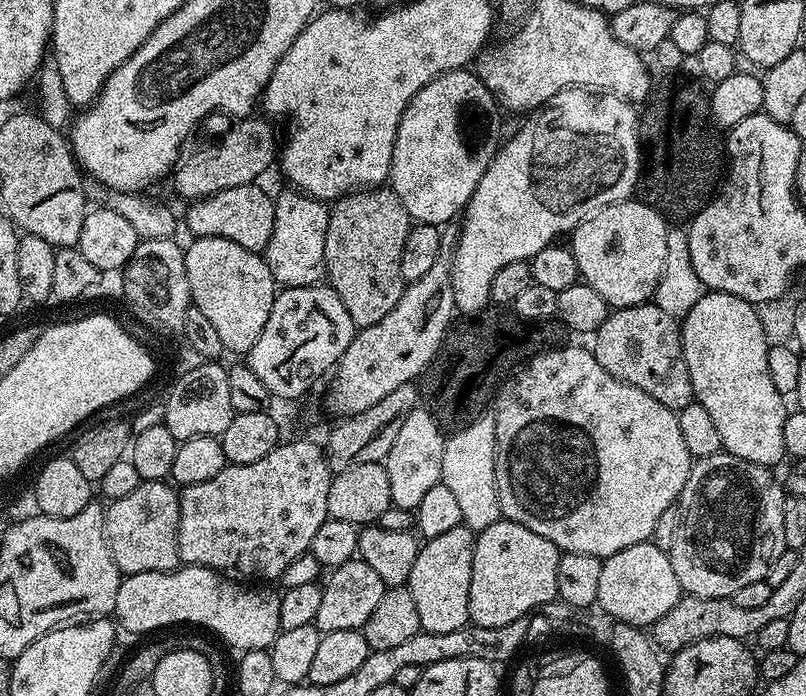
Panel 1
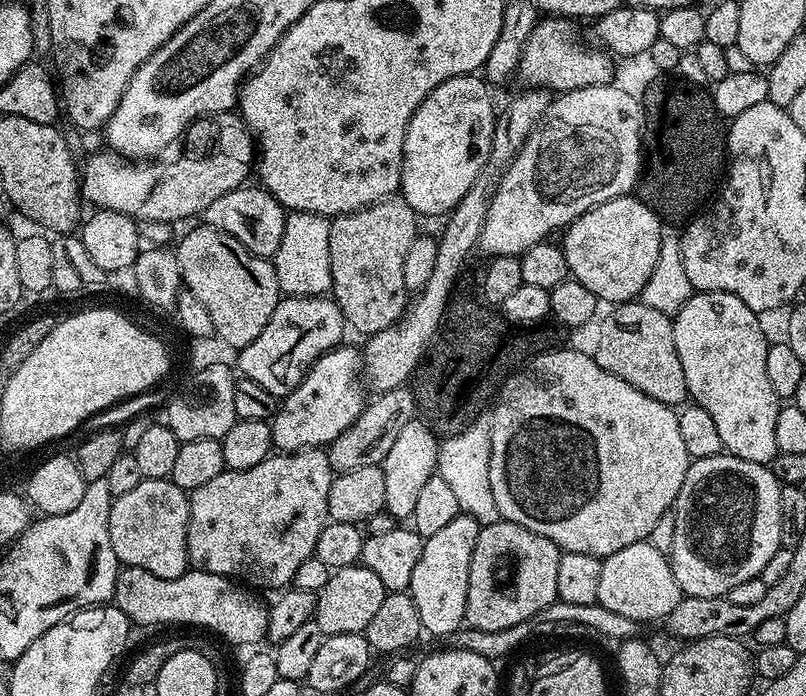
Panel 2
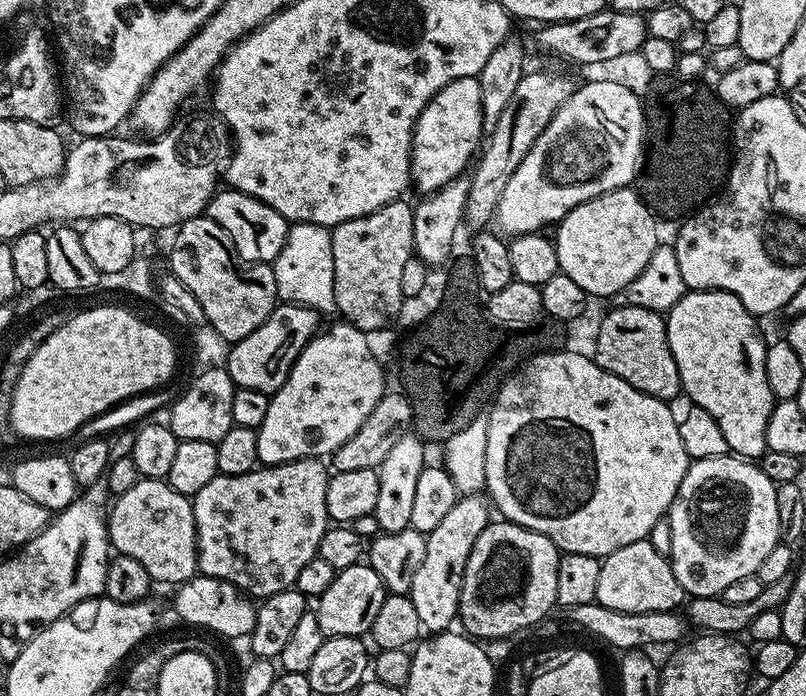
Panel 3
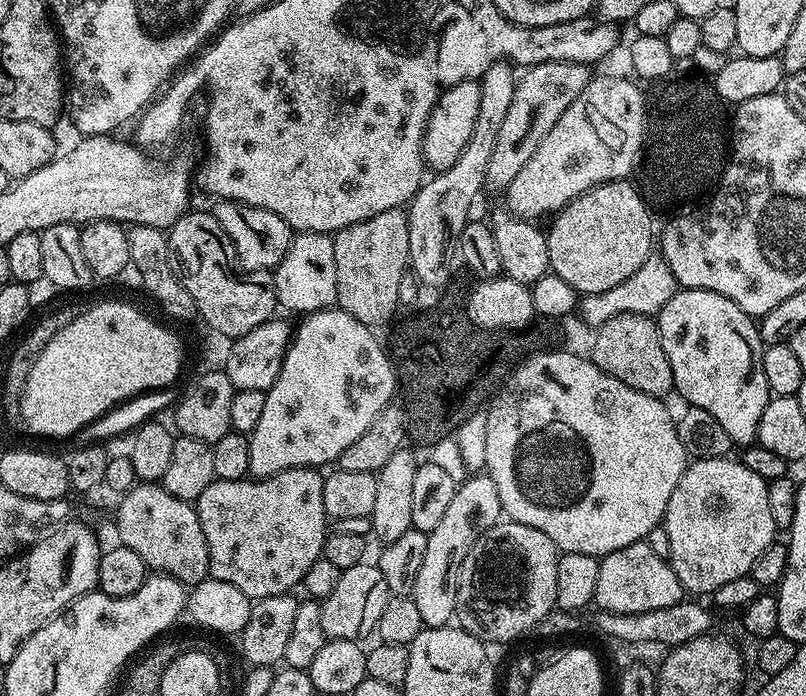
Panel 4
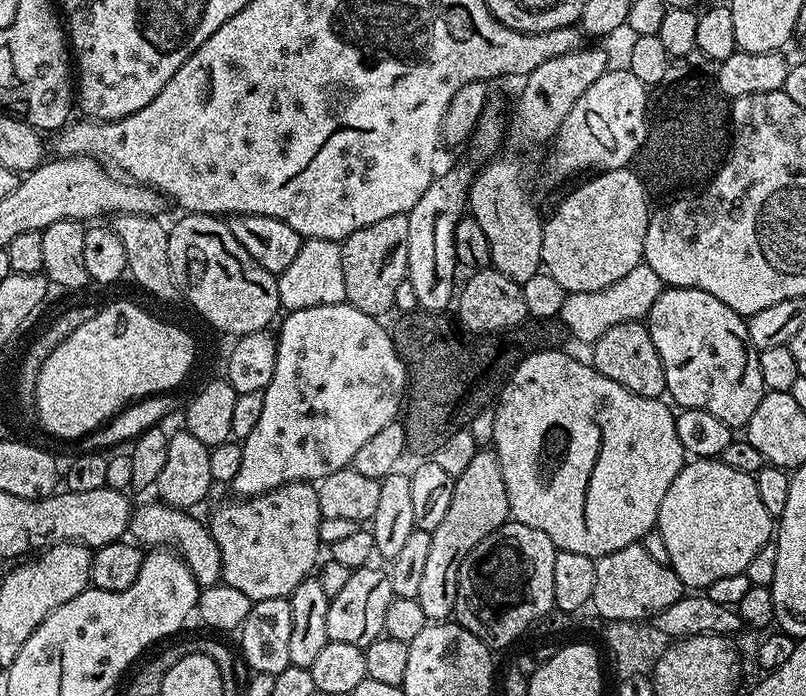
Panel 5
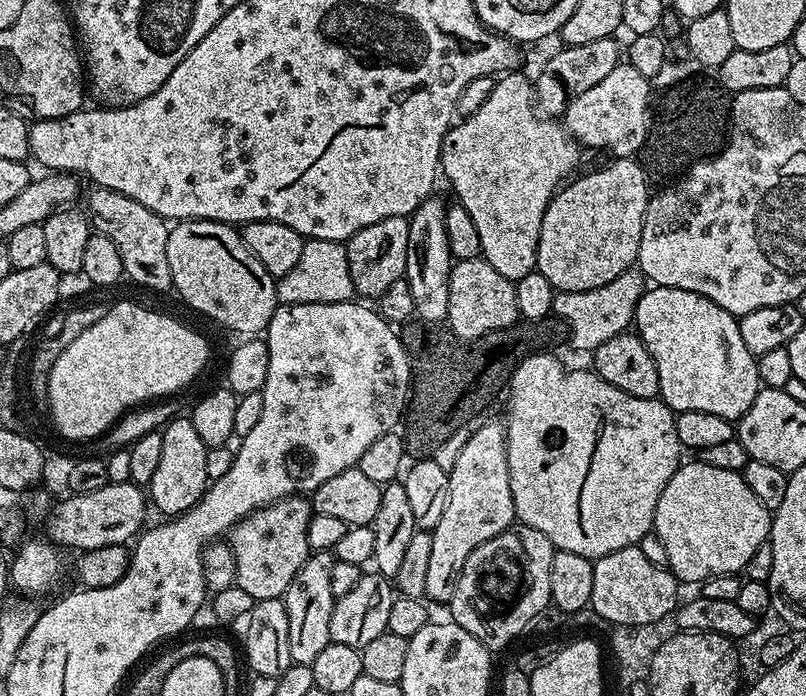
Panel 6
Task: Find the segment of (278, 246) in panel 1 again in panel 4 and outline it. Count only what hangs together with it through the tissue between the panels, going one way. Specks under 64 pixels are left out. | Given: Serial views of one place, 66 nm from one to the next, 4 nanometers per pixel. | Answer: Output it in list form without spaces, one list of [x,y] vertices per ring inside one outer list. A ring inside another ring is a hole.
[[[302,232],[293,235],[292,245],[274,270],[276,302],[288,312],[320,312],[336,304],[338,270],[334,266],[334,242],[326,232]]]

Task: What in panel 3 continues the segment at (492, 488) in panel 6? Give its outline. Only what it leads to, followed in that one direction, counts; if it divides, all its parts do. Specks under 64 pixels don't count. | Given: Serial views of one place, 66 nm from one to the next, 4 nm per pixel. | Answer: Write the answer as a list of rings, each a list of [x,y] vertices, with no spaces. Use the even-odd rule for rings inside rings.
[[[461,495],[446,518],[442,518],[441,524],[427,533],[426,558],[422,558],[418,574],[414,574],[414,586],[410,593],[418,610],[421,629],[432,634],[447,632],[457,623],[466,562],[470,558],[470,550],[474,550],[474,542],[478,542],[478,534],[482,534],[490,523],[488,508],[490,512],[489,501],[483,495]]]

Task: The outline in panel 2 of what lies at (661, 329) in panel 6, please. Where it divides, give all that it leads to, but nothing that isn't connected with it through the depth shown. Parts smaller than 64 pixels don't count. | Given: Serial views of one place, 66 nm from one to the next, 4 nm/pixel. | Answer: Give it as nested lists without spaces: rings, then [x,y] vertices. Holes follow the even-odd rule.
[[[696,292],[689,296],[688,301],[672,317],[672,325],[674,326],[674,346],[678,349],[679,360],[682,361],[682,374],[686,374],[686,386],[688,387],[691,403],[702,406],[702,410],[708,411],[711,420],[716,423],[718,435],[722,438],[724,452],[729,456],[746,458],[746,462],[758,462],[768,466],[771,465],[772,460],[777,456],[774,429],[778,422],[782,400],[781,397],[774,394],[774,386],[770,386],[770,377],[766,375],[766,350],[769,344],[764,337],[765,325],[760,325],[760,320],[761,317],[757,312],[750,310],[750,306],[746,306],[746,302],[742,302],[742,298],[738,298],[734,294],[726,294],[725,292]]]

